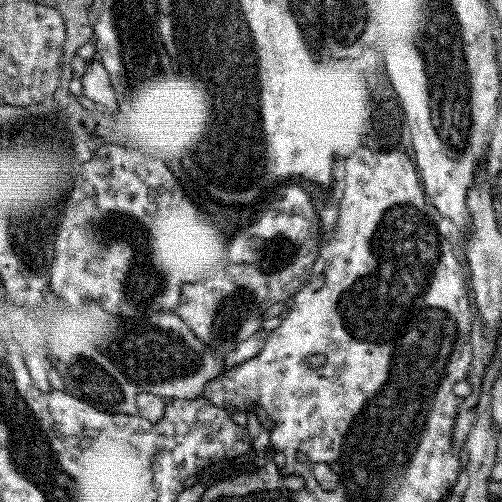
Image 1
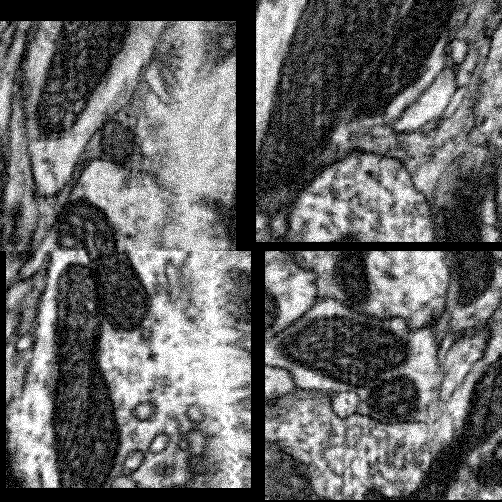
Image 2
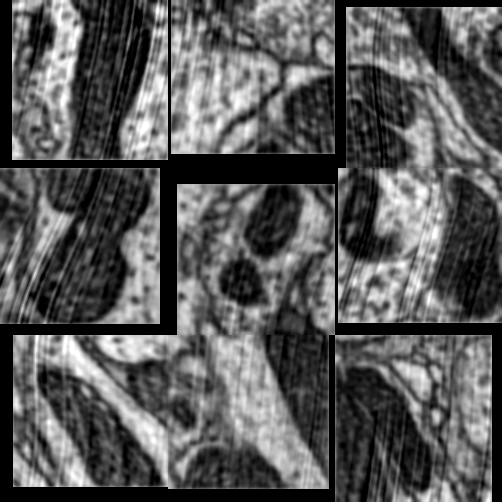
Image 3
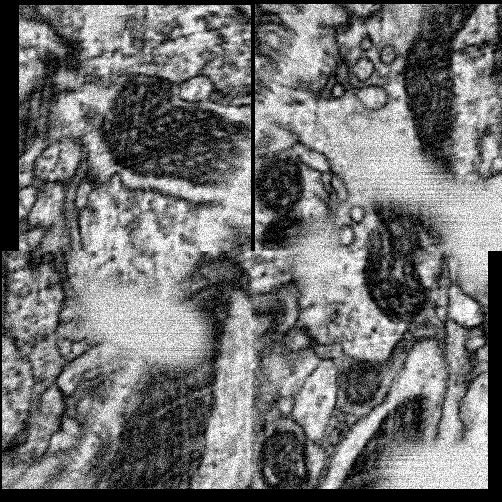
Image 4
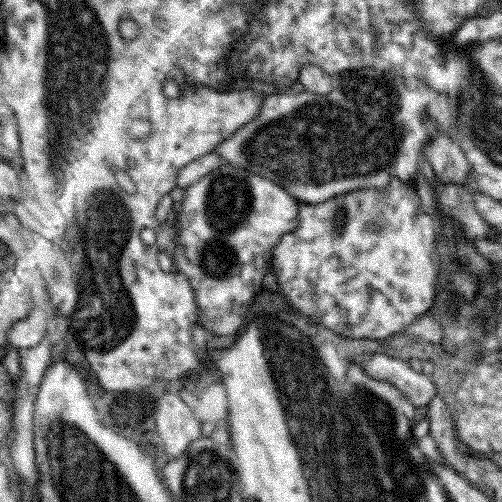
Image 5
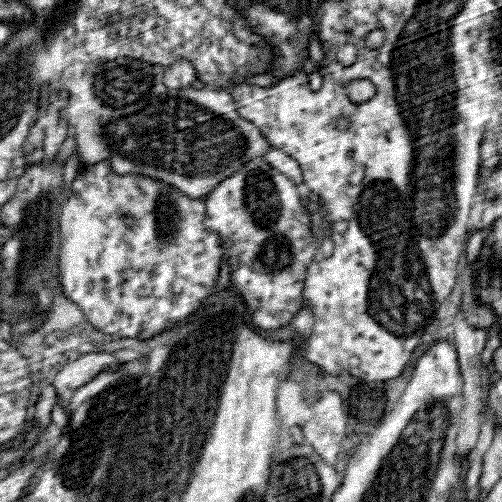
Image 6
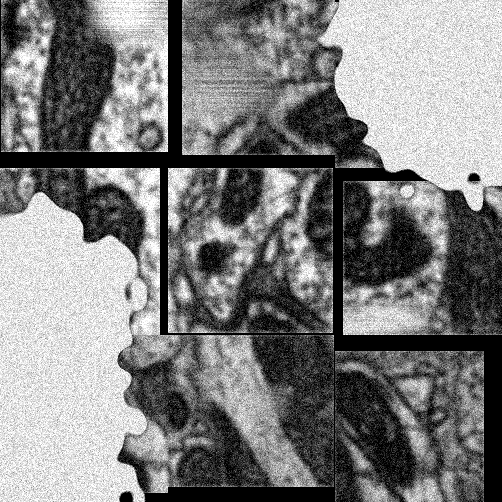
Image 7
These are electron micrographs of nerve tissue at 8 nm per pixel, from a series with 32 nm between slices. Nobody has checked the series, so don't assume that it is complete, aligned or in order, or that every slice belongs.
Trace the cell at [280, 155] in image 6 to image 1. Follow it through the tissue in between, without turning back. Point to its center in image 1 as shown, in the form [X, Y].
[251, 347]

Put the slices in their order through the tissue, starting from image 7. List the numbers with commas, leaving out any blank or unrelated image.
7, 1, 3, 2, 6, 5, 4

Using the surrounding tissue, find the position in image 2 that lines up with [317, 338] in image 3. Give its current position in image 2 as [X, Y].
[316, 154]

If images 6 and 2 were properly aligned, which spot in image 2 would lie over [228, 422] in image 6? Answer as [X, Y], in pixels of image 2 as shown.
[265, 81]

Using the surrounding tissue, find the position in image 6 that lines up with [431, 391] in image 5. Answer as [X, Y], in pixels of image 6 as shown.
[57, 381]

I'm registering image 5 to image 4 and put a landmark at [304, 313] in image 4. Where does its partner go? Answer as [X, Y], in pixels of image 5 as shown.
[192, 356]

